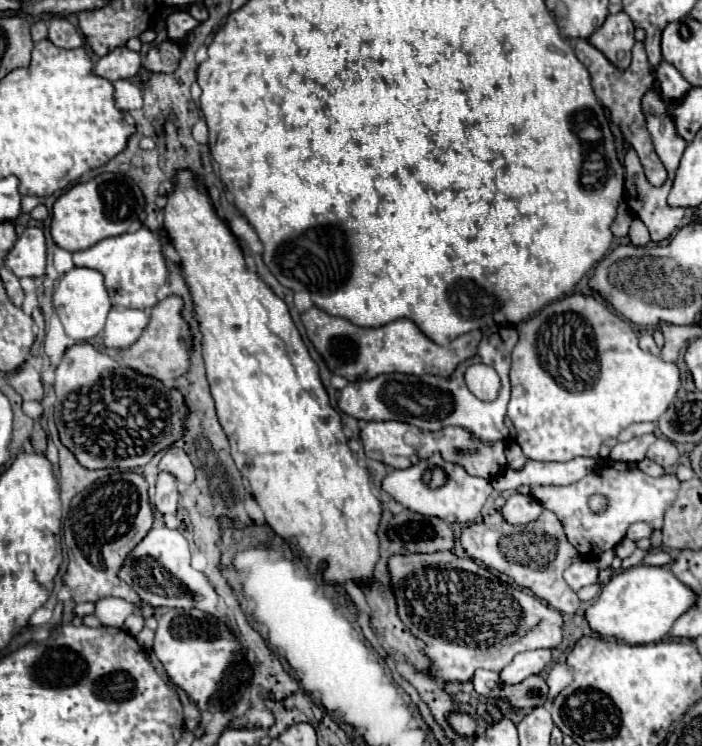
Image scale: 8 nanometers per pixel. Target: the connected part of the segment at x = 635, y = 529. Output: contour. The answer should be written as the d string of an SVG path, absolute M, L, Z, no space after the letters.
M632 523L626 531L626 539L632 539L632 541L638 541L638 539L650 537L650 535L652 535L652 527L646 523Z

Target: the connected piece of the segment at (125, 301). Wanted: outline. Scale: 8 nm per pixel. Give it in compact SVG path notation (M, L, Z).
M146 227L136 233L118 235L114 239L102 239L86 251L76 251L72 255L76 267L96 269L104 275L104 285L110 295L112 307L132 307L132 309L150 309L156 305L156 291L168 279L168 269L160 253L160 239Z

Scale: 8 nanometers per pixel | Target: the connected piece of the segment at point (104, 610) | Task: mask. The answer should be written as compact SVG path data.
M104 597L96 603L96 611L94 615L98 617L98 621L102 625L110 625L110 627L118 627L118 623L124 623L124 619L128 617L128 611L124 611L124 601L116 599L116 597Z

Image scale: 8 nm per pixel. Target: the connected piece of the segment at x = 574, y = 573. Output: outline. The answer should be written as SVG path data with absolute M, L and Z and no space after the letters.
M580 557L564 571L564 581L574 591L578 591L580 587L586 587L586 585L596 585L598 583L598 567L592 559Z

